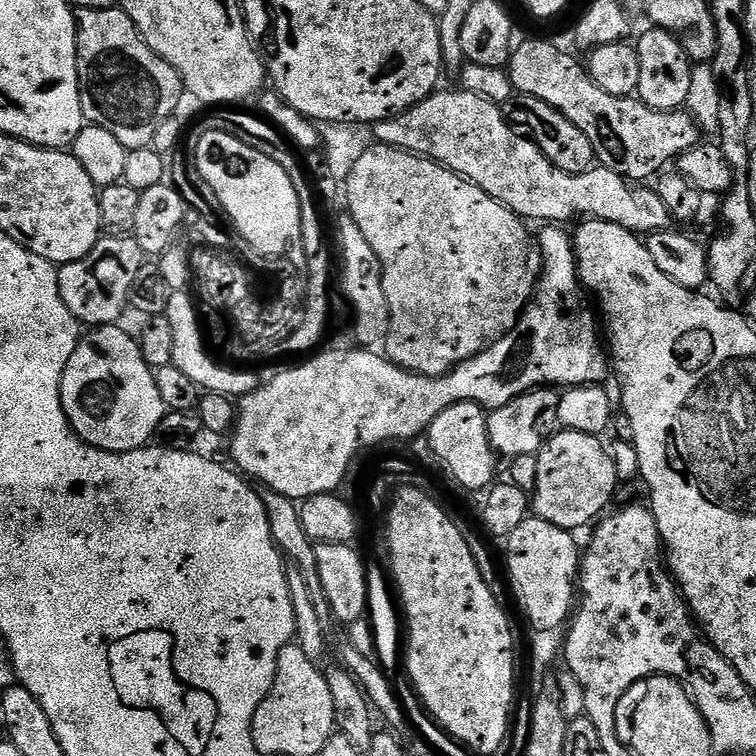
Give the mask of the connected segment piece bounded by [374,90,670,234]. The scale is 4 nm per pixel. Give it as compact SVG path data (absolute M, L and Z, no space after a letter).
M437 90L414 107L407 108L400 116L375 125L375 139L392 148L401 148L403 152L423 156L425 160L436 161L451 172L458 173L471 184L478 185L483 192L490 194L490 198L506 205L511 212L528 222L533 222L532 220L564 222L560 220L575 221L577 218L591 218L614 222L637 234L651 234L669 227L670 213L662 202L659 191L652 189L651 192L648 186L633 187L624 177L614 174L614 170L603 166L593 166L587 172L579 172L577 176L558 170L545 158L540 147L531 138L521 134L509 124L501 105L490 102L486 98L478 98L463 90L455 91Z

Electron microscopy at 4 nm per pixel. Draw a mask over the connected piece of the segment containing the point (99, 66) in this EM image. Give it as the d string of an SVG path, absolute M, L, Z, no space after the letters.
M117 6L106 10L75 9L76 65L84 119L110 130L129 150L149 147L158 126L170 118L182 91L180 76L142 38L134 22Z

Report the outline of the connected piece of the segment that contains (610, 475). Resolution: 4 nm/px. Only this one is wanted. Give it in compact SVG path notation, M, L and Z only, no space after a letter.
M560 430L544 444L536 456L538 482L534 493L534 512L539 519L559 528L577 530L576 528L586 527L588 523L591 525L605 511L603 508L611 502L612 495L616 492L616 464L612 461L611 454L604 449L604 442L598 436Z

